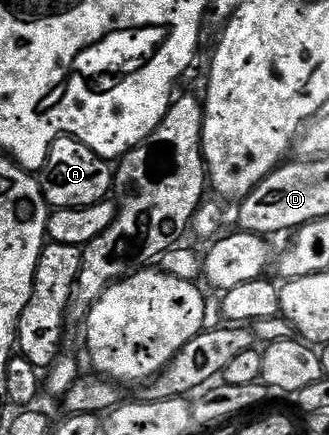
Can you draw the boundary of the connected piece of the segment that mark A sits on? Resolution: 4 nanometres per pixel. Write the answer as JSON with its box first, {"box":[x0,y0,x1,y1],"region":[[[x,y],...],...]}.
{"box":[39,136,113,210],"region":[[[64,136],[49,148],[49,156],[39,178],[39,187],[43,189],[48,207],[57,210],[97,204],[112,193],[113,166],[108,159],[97,156],[97,152],[89,149],[84,142]]]}

